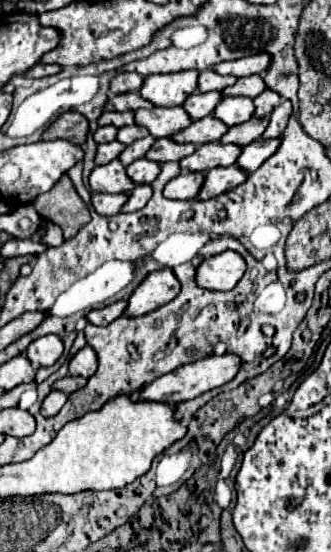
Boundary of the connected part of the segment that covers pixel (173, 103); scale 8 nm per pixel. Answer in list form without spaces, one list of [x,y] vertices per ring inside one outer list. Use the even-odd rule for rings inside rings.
[[[199,71],[151,75],[143,81],[139,93],[157,107],[177,107],[183,105],[189,95],[197,93],[197,77]]]

